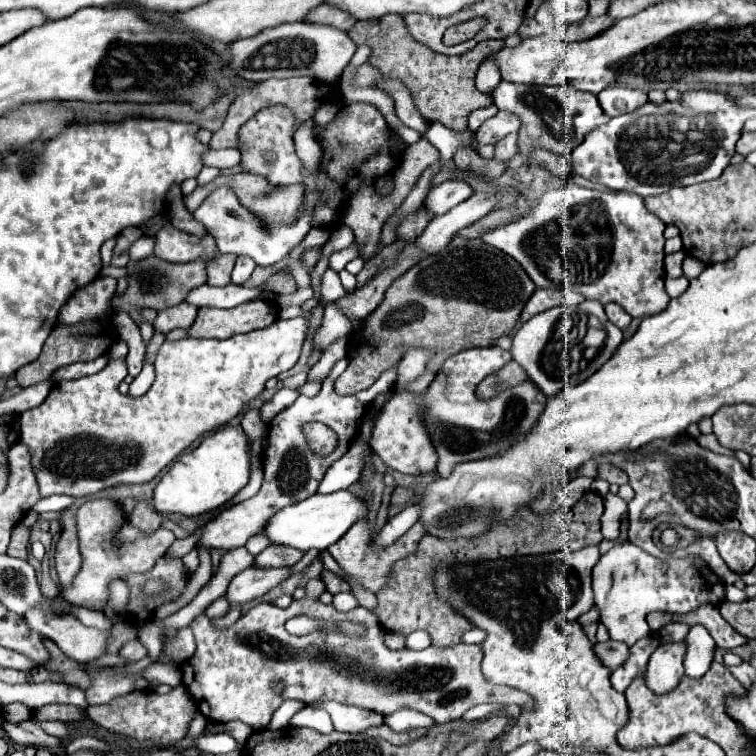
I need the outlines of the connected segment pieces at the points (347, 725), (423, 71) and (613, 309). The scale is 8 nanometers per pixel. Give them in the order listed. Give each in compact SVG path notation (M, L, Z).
M319 701L313 703L313 707L317 709L325 709L337 731L345 731L345 733L357 733L357 731L365 731L367 727L375 727L383 723L383 717L375 711L367 711L355 705L345 705L345 703L337 703L337 701Z
M387 15L375 21L359 21L347 33L353 37L357 45L365 43L371 47L373 53L369 57L369 63L375 65L379 71L383 71L383 77L399 79L411 89L415 107L427 121L441 121L449 129L463 131L467 127L467 115L471 111L493 105L491 95L481 93L475 87L475 73L485 57L505 47L505 41L501 39L485 39L479 45L475 45L471 51L467 51L465 55L447 57L447 55L435 53L427 45L417 43L407 31L401 15Z
M607 303L607 305L605 305L605 313L607 313L609 321L611 321L613 325L617 325L619 329L625 329L625 327L631 323L631 315L627 315L627 313L623 311L623 307L617 305L617 303Z

